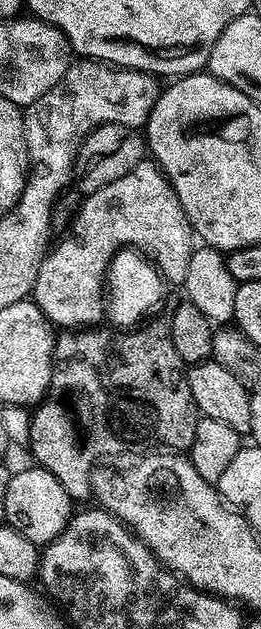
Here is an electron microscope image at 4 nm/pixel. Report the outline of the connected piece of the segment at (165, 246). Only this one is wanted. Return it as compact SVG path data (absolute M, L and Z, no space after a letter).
M144 159L108 187L85 194L84 200L70 237L46 253L35 277L32 297L50 322L58 327L84 327L90 320L103 320L106 269L115 253L127 247L141 253L167 282L185 282L192 230L161 166Z

